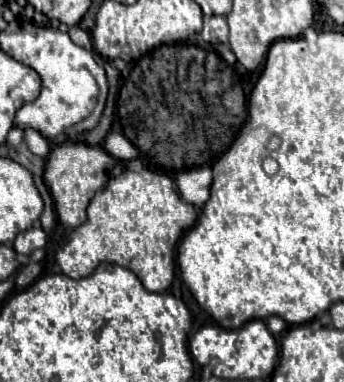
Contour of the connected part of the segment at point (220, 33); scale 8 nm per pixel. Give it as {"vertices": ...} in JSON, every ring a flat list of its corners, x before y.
{"vertices":[[204,16,202,38,204,38,208,44,222,44,222,42,228,42,226,16]]}

